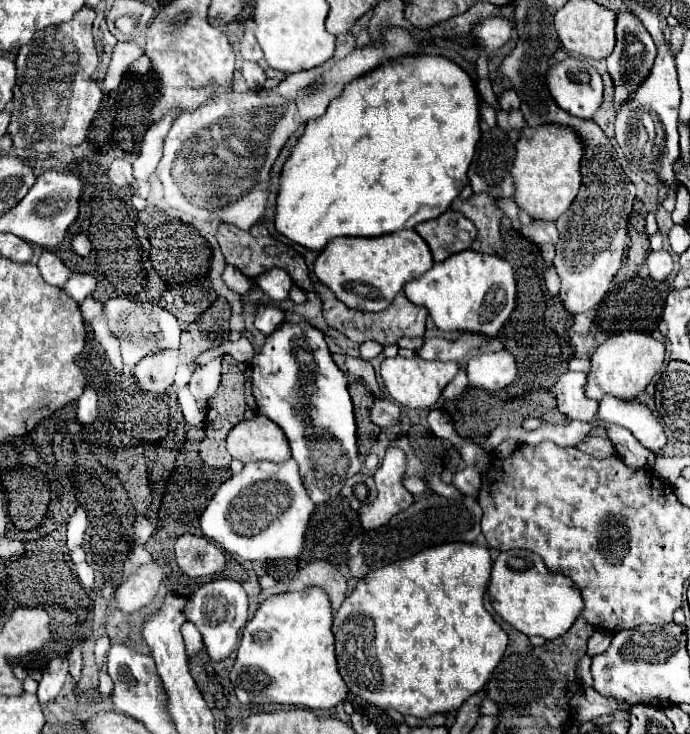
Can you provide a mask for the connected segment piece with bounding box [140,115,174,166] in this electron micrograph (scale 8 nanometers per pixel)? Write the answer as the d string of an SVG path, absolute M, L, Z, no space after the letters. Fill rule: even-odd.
M168 115L156 124L153 124L144 135L140 156L150 156L150 164L157 166L162 157L164 138L174 121L173 115Z

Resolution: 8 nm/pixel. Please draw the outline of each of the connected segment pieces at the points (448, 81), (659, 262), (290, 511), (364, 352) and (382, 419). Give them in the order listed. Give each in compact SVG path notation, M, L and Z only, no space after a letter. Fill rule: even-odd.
M418 56L418 58L402 58L396 62L386 62L380 68L352 80L338 98L334 98L326 110L324 116L314 118L306 124L306 130L302 138L294 144L290 158L284 162L282 174L280 174L280 190L276 198L276 218L274 226L276 230L286 236L288 240L308 248L308 250L322 250L330 238L336 236L382 236L392 234L404 228L414 228L420 222L428 222L438 218L442 212L446 212L452 204L452 200L460 194L460 190L468 182L468 166L472 162L472 156L476 152L476 144L480 140L480 112L478 112L478 92L472 86L470 76L442 56Z
M664 250L650 252L648 258L646 258L646 264L648 264L650 276L654 280L666 280L668 274L672 272L672 256L668 252L664 252Z
M294 458L274 464L274 462L256 462L246 464L244 470L230 480L226 480L212 502L206 506L206 510L200 516L200 528L202 534L210 540L214 540L220 548L224 548L230 554L238 554L244 560L276 560L276 558L296 558L304 548L304 532L308 528L310 516L314 510L314 502L308 498L300 474L298 464Z
M364 342L360 344L360 358L362 360L372 360L382 352L382 344L378 342Z
M376 400L370 410L370 420L380 428L394 426L400 420L400 408L390 400Z

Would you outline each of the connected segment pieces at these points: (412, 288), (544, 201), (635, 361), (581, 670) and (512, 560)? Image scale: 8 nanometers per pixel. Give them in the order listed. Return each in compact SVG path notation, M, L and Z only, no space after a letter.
M464 250L458 252L444 262L436 262L424 276L418 280L412 280L404 286L404 294L408 296L410 302L416 306L428 308L434 324L440 330L446 332L476 332L476 334L488 334L496 336L504 322L510 318L514 306L516 306L516 280L514 280L514 270L512 266L500 258L500 256L488 256L488 254L478 254L474 250Z
M526 126L516 142L516 160L512 176L516 182L516 204L538 220L556 220L564 214L580 188L580 162L582 162L582 142L570 126Z
M626 330L606 338L592 354L592 368L588 374L586 396L594 400L602 400L604 396L616 396L624 400L638 398L654 374L660 370L664 362L664 342L652 338L650 334Z
M584 656L584 658L580 660L580 664L578 664L578 678L580 678L580 682L582 682L584 686L588 686L588 688L592 688L590 662L592 662L592 658L590 658L590 656Z
M530 550L500 552L494 560L488 594L496 614L512 628L526 636L542 636L546 640L564 636L584 608L584 600L574 582L560 572L550 572L542 558Z

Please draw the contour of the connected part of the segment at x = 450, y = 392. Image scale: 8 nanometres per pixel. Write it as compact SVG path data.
M462 368L454 379L444 388L442 396L445 399L452 400L458 398L462 392L468 387L468 378L466 370Z

